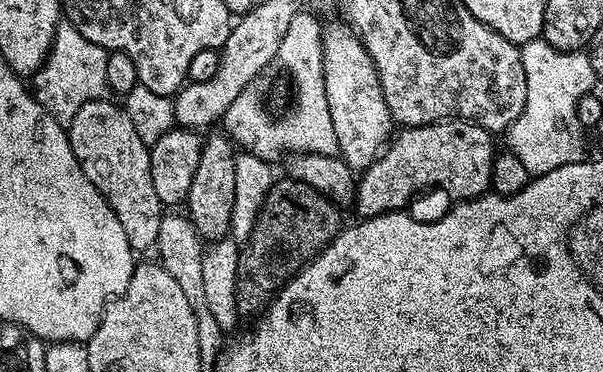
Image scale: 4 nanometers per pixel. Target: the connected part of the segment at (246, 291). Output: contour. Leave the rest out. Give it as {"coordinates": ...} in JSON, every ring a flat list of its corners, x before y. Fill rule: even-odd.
{"coordinates":[[288,176,278,177,263,200,249,241,244,243,243,252,238,256,238,311,242,315,260,315,273,301,273,295,341,233,341,214,342,211,315,188]]}

